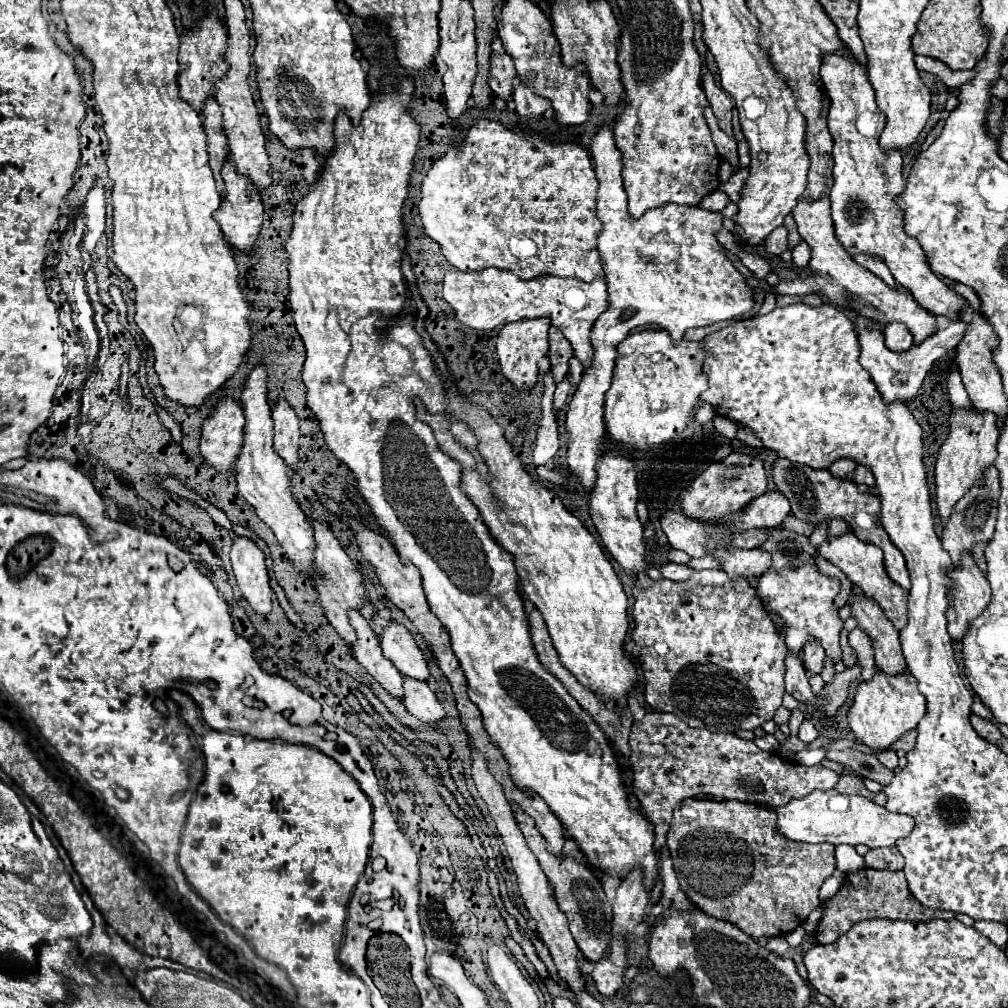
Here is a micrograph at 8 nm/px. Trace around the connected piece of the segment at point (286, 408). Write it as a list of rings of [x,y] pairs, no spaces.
[[[278,399],[272,411],[274,419],[274,451],[288,463],[298,463],[298,415],[286,399]]]

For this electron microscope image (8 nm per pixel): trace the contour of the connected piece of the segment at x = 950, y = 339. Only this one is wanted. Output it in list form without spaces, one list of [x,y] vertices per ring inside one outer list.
[[[856,317],[854,325],[856,325],[856,333],[858,333],[858,341],[860,341],[860,365],[870,373],[872,381],[876,383],[884,403],[908,403],[910,399],[914,399],[928,375],[928,371],[932,369],[934,361],[938,361],[940,357],[944,357],[946,353],[954,351],[958,347],[958,343],[962,341],[962,335],[966,333],[968,325],[966,321],[952,321],[946,329],[936,331],[930,339],[926,339],[922,345],[914,345],[912,349],[904,351],[904,353],[894,353],[884,345],[884,337],[880,331],[870,331],[868,325],[872,321],[864,319],[864,317]]]

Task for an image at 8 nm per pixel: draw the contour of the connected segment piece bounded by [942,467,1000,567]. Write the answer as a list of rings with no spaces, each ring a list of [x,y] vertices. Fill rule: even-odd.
[[[990,467],[986,473],[986,479],[982,483],[982,487],[974,487],[970,493],[966,493],[954,507],[944,533],[942,533],[942,547],[950,553],[954,565],[960,565],[962,555],[970,555],[972,547],[976,543],[988,543],[992,539],[994,533],[994,523],[996,523],[996,501],[1000,495],[1000,477],[998,477],[998,469]]]

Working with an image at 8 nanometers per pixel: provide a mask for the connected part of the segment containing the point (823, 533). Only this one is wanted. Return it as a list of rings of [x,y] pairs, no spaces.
[[[826,520],[816,527],[816,530],[813,531],[812,535],[810,535],[810,542],[813,545],[816,545],[817,547],[826,539],[830,523],[831,521]]]

